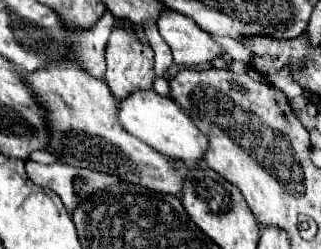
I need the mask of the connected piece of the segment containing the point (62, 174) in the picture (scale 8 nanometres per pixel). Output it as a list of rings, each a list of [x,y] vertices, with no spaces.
[[[27,159],[25,171],[35,185],[55,191],[69,211],[75,209],[77,201],[81,199],[81,197],[77,197],[77,191],[81,189],[81,179],[77,177],[77,167],[71,167],[65,163],[41,165],[41,163]]]

